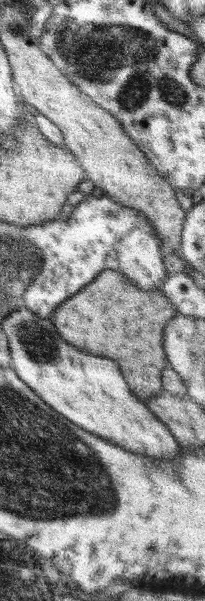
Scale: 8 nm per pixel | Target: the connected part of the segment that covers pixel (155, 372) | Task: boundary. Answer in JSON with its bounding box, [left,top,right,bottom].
[50,269,176,401]

